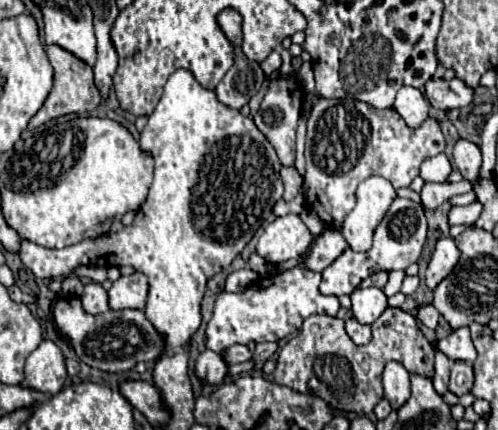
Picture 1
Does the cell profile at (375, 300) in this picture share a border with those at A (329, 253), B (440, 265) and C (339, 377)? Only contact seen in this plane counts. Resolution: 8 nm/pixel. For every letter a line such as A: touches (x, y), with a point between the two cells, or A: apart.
A: apart
B: apart
C: touches (380, 317)

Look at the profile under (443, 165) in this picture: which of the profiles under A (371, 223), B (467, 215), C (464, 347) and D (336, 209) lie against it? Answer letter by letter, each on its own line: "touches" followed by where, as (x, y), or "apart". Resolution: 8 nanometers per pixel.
A: apart
B: apart
C: apart
D: touches (428, 158)

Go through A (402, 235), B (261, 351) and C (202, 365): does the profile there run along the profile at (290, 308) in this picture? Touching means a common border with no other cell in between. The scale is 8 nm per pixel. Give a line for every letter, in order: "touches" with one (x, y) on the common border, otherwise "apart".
A: touches (320, 290)
B: touches (269, 340)
C: touches (214, 350)

